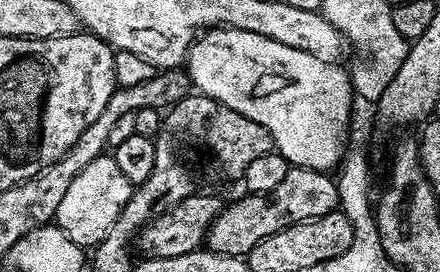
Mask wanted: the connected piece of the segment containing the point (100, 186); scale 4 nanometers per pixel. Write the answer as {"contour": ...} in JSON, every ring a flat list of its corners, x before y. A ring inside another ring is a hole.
{"contour":[[102,154,91,160,86,170,82,170,82,174,78,174,74,182,70,182,70,190,66,190,66,195,62,197,54,223,79,248,95,249,102,238,106,238,110,226,114,226,114,222,118,220,118,214,122,214,126,202,130,202,133,191,134,186,126,178,126,174,118,170,115,155]]}

